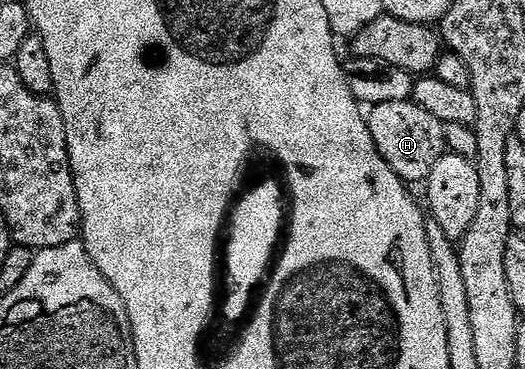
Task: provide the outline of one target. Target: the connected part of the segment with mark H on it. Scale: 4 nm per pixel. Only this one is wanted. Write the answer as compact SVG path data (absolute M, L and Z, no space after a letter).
M411 100L376 104L366 113L365 119L381 158L385 158L393 174L400 176L408 186L422 185L427 181L433 166L437 166L447 152L445 126L433 118L429 110L421 110L421 106Z

